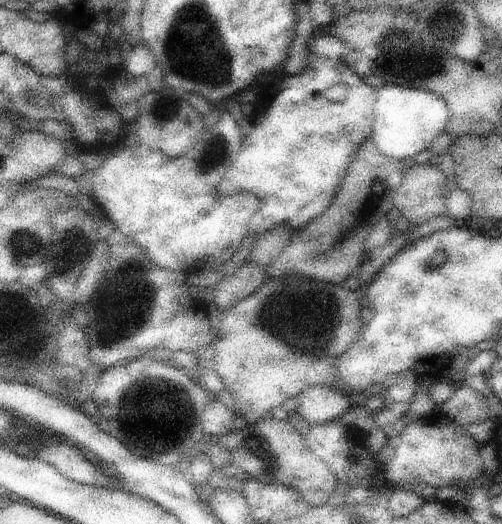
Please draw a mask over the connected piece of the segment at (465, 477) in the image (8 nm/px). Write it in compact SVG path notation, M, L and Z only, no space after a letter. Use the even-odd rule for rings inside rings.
M439 410L426 418L411 422L393 442L394 457L382 465L386 482L396 485L426 484L436 489L444 486L460 486L460 489L472 486L485 471L481 448L463 427L455 424Z

